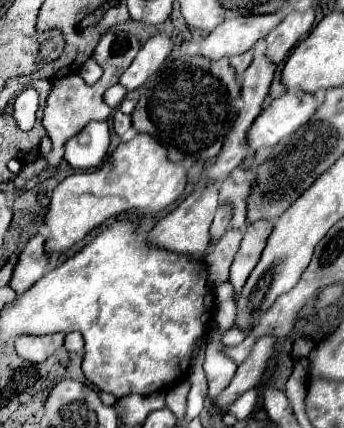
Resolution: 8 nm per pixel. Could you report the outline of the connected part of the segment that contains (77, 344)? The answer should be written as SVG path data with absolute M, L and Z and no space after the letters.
M78 331L68 333L66 339L64 339L64 347L66 347L70 353L82 353L82 349L84 349L84 339L82 339L82 335L80 335Z

